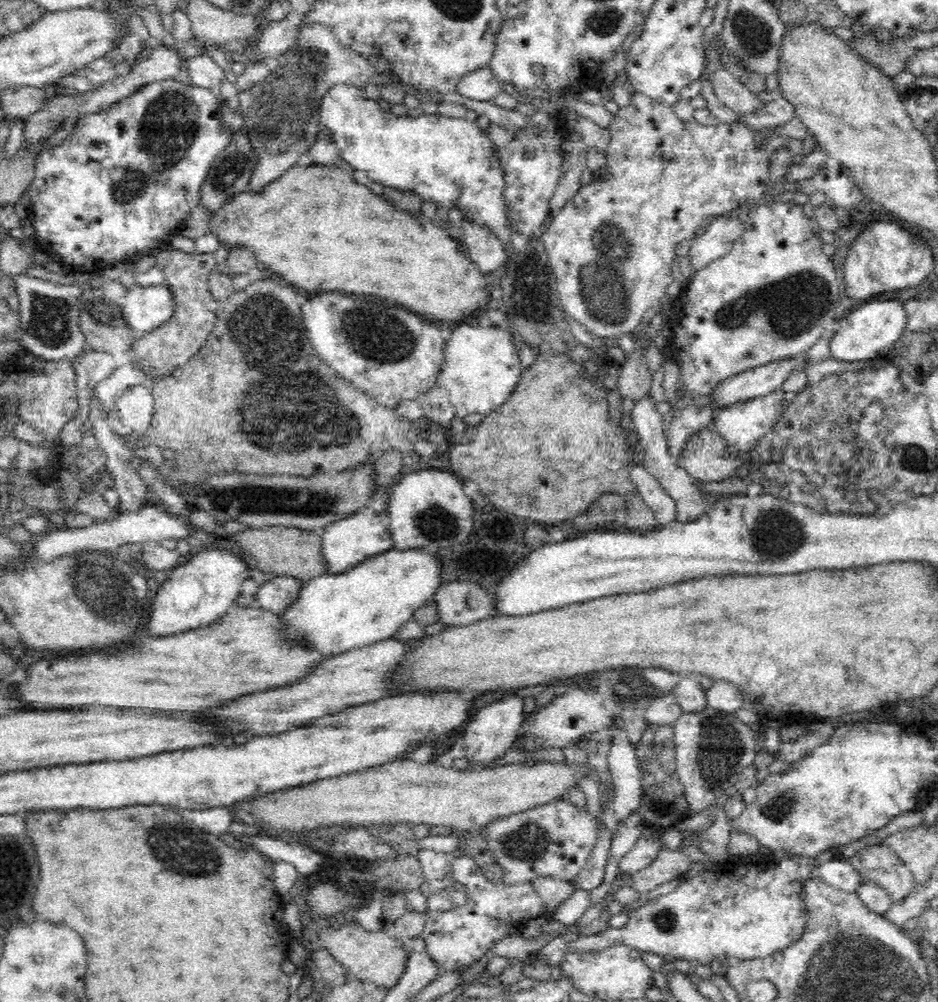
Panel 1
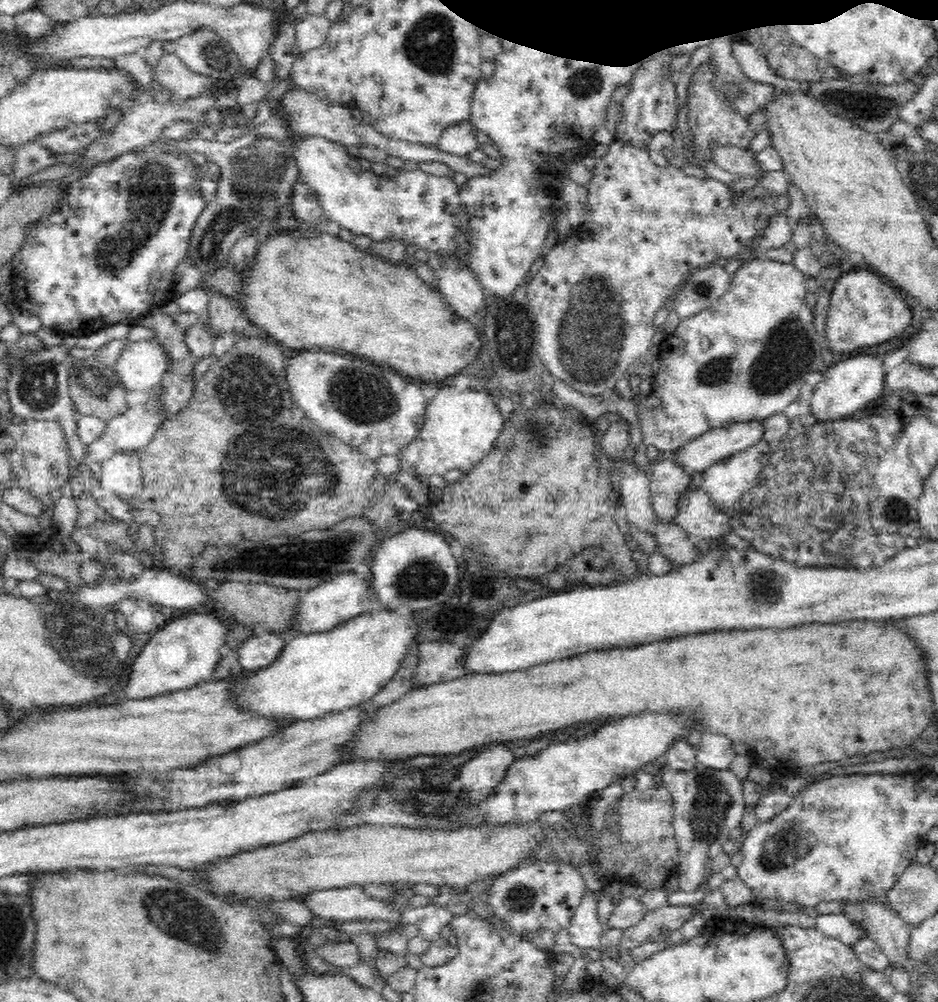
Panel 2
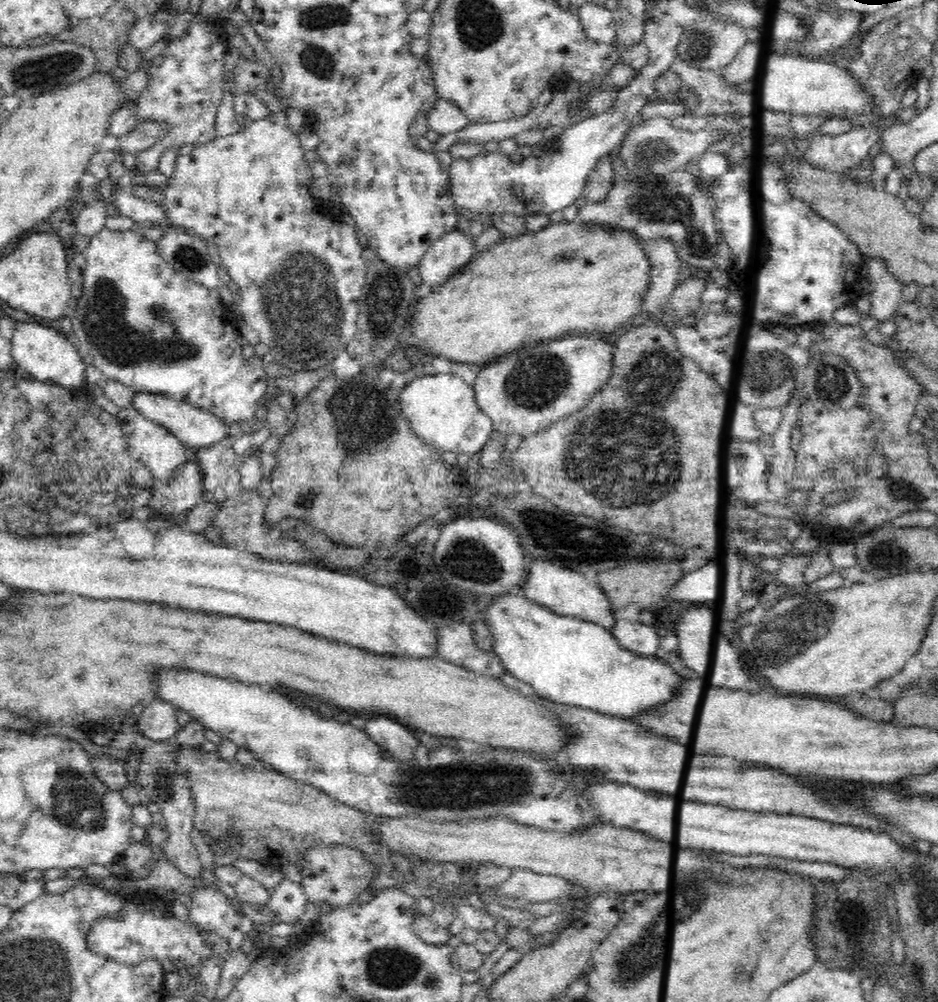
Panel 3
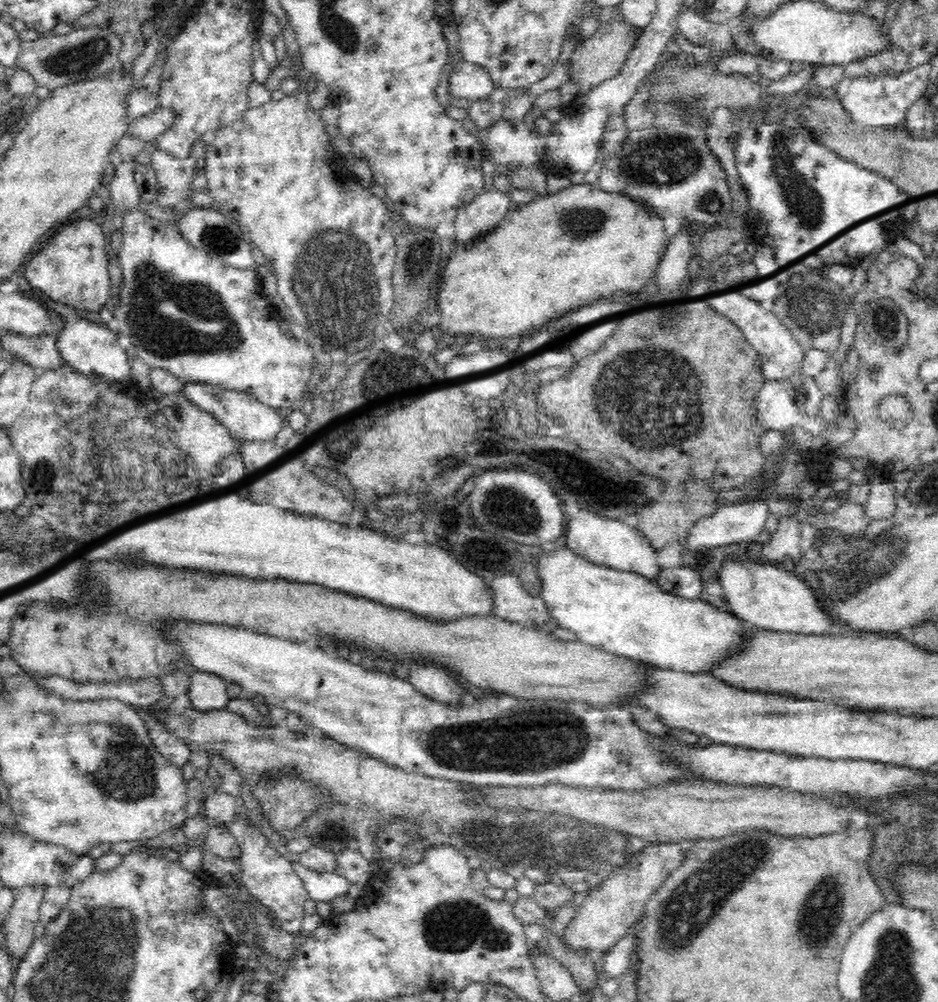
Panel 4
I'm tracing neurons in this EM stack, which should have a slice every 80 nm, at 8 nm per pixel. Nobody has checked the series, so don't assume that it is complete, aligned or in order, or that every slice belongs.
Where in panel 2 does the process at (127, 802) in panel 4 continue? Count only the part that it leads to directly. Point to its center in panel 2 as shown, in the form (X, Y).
(800, 856)

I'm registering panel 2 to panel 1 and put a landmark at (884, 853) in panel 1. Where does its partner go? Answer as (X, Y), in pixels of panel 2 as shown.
(876, 905)

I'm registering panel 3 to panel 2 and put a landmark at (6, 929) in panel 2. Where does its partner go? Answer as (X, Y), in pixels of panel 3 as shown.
(852, 924)

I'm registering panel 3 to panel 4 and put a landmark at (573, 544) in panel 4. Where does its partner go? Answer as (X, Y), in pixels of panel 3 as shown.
(538, 596)

